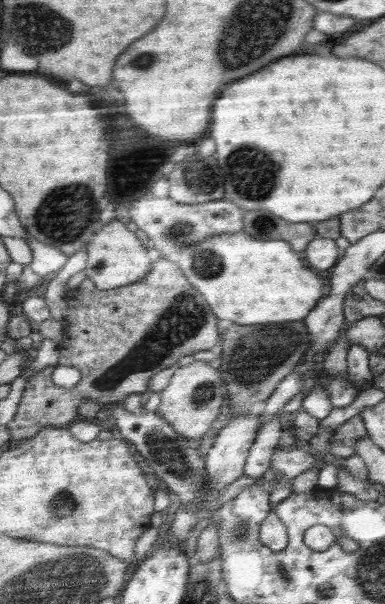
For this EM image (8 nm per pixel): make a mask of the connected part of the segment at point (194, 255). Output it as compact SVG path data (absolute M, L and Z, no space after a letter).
M268 211L256 213L256 237L252 239L246 233L221 233L211 235L196 245L185 247L176 253L172 260L187 276L187 280L196 285L200 293L204 293L204 299L208 305L212 305L212 313L220 319L234 321L238 325L256 325L256 323L286 323L288 321L300 321L310 315L312 309L324 297L324 283L322 279L310 271L302 257L290 249L286 241L268 241L274 235L274 215Z

